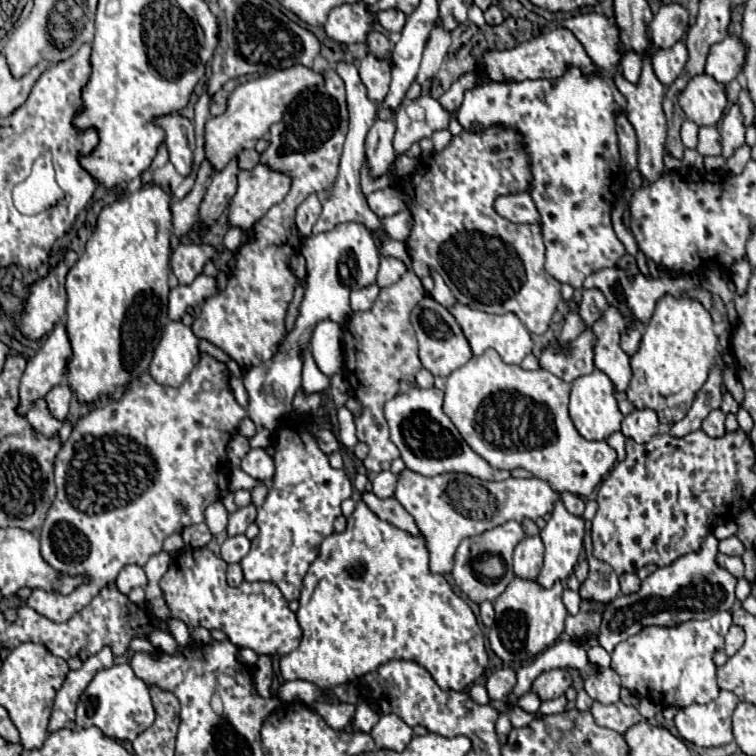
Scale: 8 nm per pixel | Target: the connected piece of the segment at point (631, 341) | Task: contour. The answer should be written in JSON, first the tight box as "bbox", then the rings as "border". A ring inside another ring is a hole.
{"bbox":[621,329,641,355],"border":[[[635,329],[623,333],[623,337],[621,337],[621,347],[627,355],[633,355],[639,349],[639,343],[641,343],[641,333]]]}

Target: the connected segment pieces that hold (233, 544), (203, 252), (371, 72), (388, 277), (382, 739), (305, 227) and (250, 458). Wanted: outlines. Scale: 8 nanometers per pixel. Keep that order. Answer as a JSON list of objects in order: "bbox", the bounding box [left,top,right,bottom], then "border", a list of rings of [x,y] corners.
[{"bbox":[221,535,251,563],"border":[[[235,535],[225,539],[225,543],[221,545],[221,559],[225,563],[239,563],[247,553],[249,553],[251,541],[245,535]]]},{"bbox":[171,245,217,285],"border":[[[175,245],[171,253],[171,269],[181,285],[189,285],[203,269],[203,263],[213,259],[217,253],[209,245]]]},{"bbox":[359,53,391,103],"border":[[[371,53],[359,61],[359,75],[367,87],[371,101],[381,103],[389,91],[391,83],[391,65],[387,61],[375,59]]]},{"bbox":[377,259,407,287],"border":[[[381,259],[381,265],[379,265],[379,273],[377,273],[377,285],[379,287],[387,287],[387,285],[393,285],[395,281],[399,281],[399,277],[407,271],[407,267],[399,261],[399,259]]]},{"bbox":[369,715,413,751],"border":[[[383,715],[377,725],[373,725],[371,733],[369,733],[375,741],[375,745],[379,749],[391,749],[391,751],[403,751],[411,737],[413,737],[413,729],[397,715]]]},{"bbox":[295,195,321,237],"border":[[[311,195],[307,197],[299,209],[297,209],[297,215],[295,215],[295,223],[297,223],[297,229],[303,237],[309,237],[311,235],[311,229],[315,225],[315,221],[319,219],[319,213],[321,213],[321,201],[317,195]]]},{"bbox":[241,449,275,481],"border":[[[251,449],[241,461],[241,471],[259,481],[269,481],[275,473],[275,463],[263,449]]]}]

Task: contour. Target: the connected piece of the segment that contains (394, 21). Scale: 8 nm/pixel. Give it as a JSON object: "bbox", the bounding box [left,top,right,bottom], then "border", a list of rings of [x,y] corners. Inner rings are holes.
{"bbox":[377,9,405,33],"border":[[[397,9],[379,11],[377,17],[379,17],[379,23],[391,33],[400,33],[403,25],[405,25],[405,15],[401,11],[397,11]]]}

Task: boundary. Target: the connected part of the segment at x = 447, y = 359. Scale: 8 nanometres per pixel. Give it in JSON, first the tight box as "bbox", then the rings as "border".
{"bbox":[411,297,473,377],"border":[[[425,297],[421,303],[417,303],[417,307],[411,313],[411,325],[413,325],[415,333],[417,333],[421,363],[433,375],[447,377],[451,371],[455,371],[457,367],[465,365],[471,359],[473,353],[471,353],[471,347],[469,347],[461,327],[451,317],[451,313],[441,303],[433,301],[431,297]]]}

